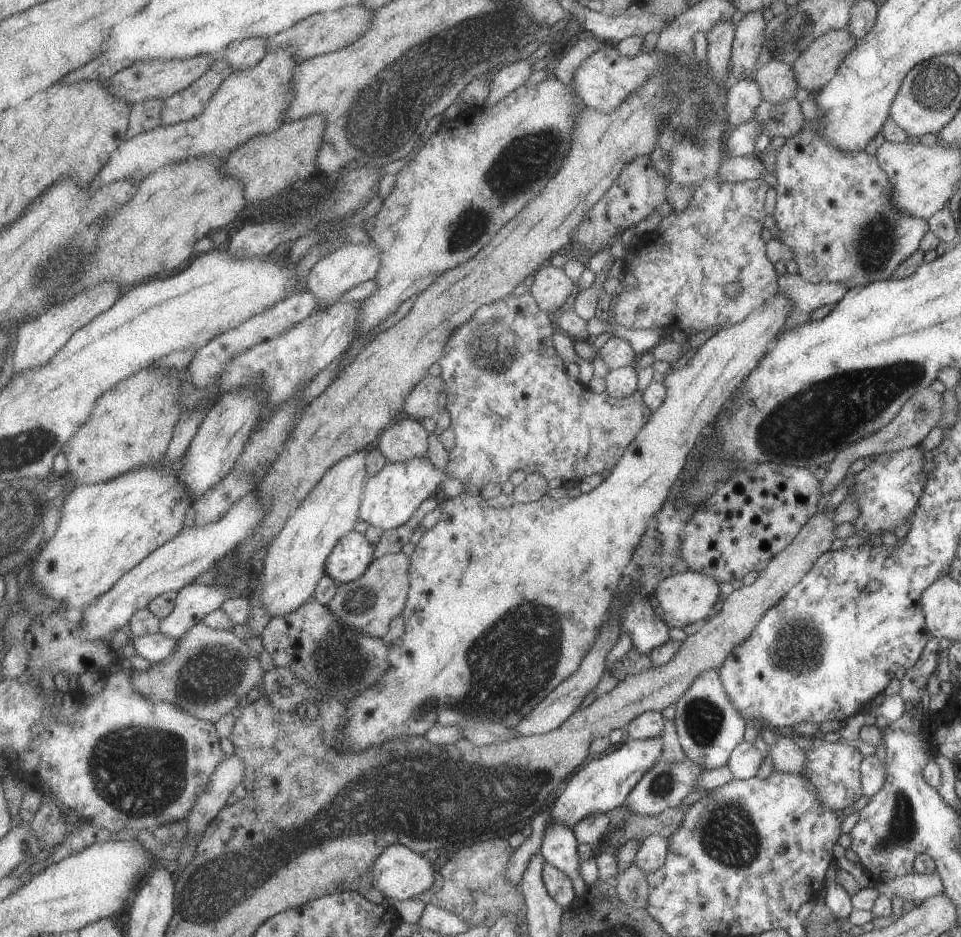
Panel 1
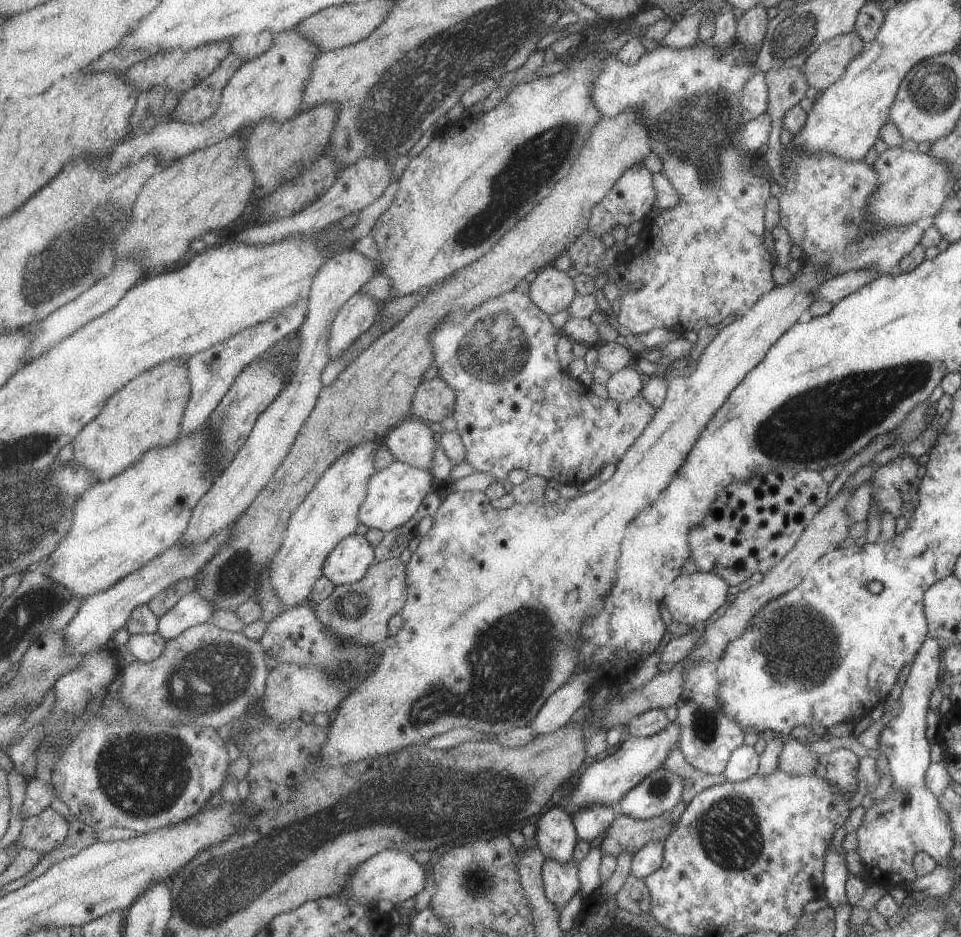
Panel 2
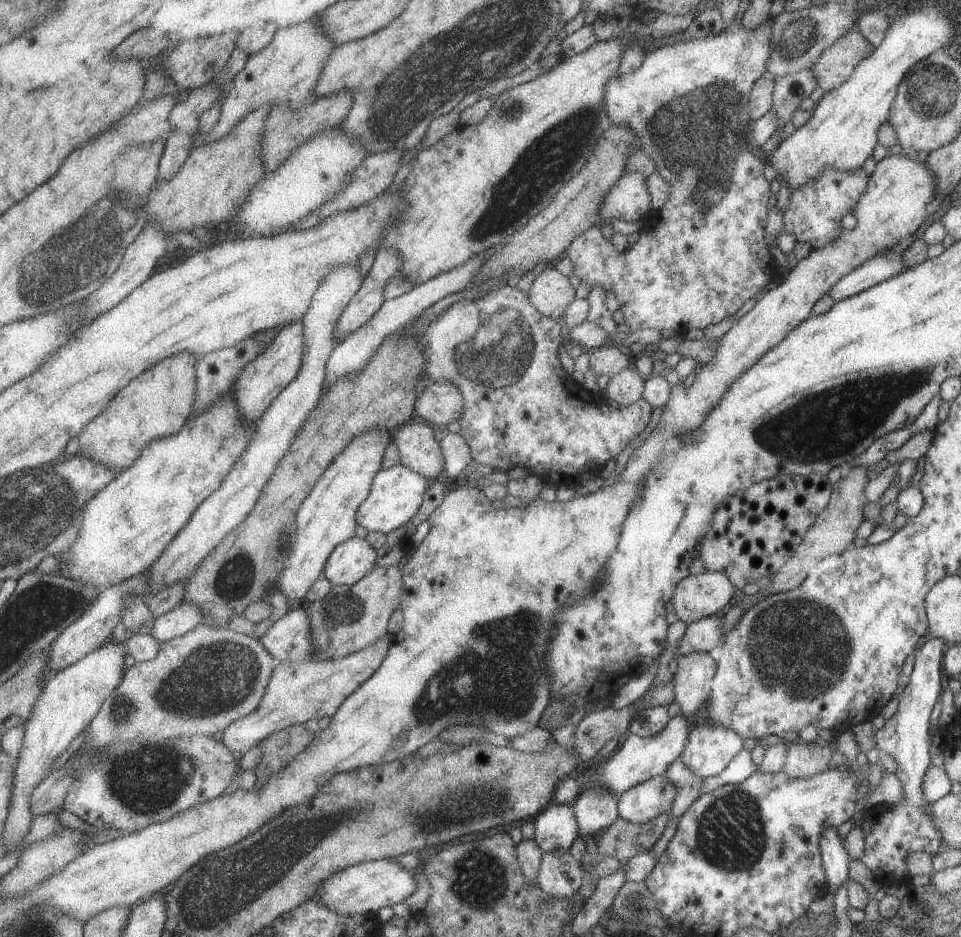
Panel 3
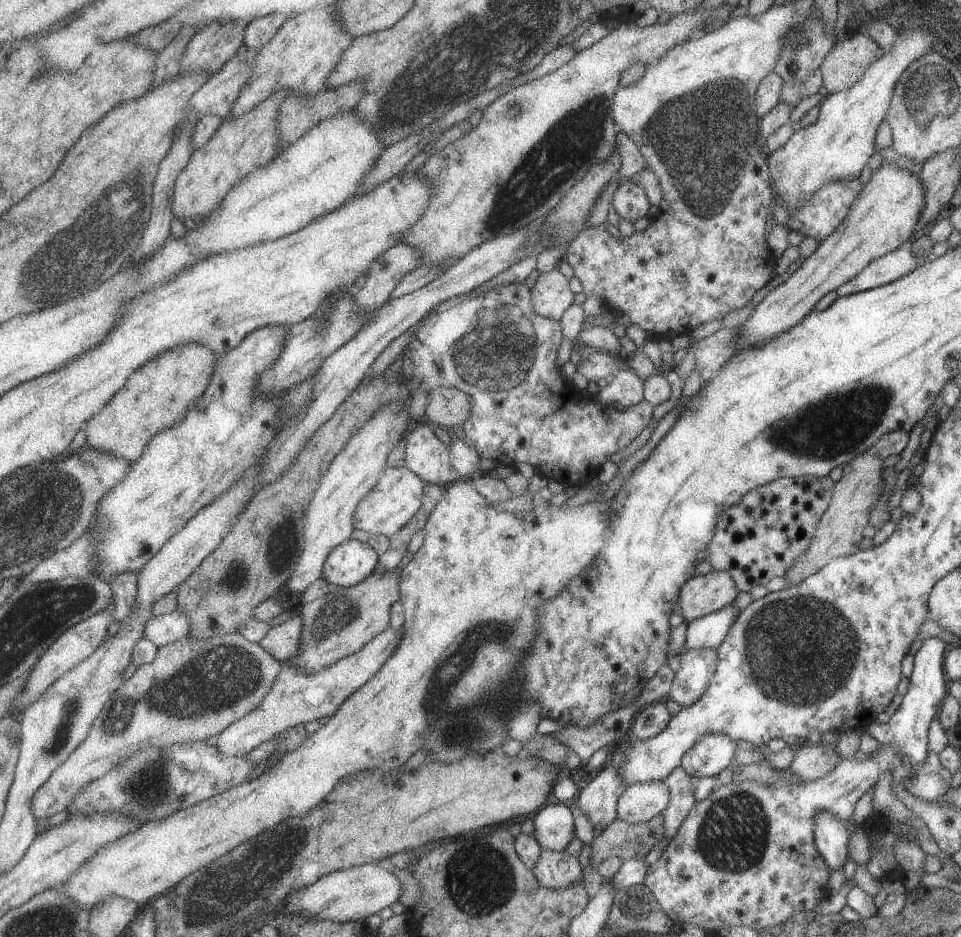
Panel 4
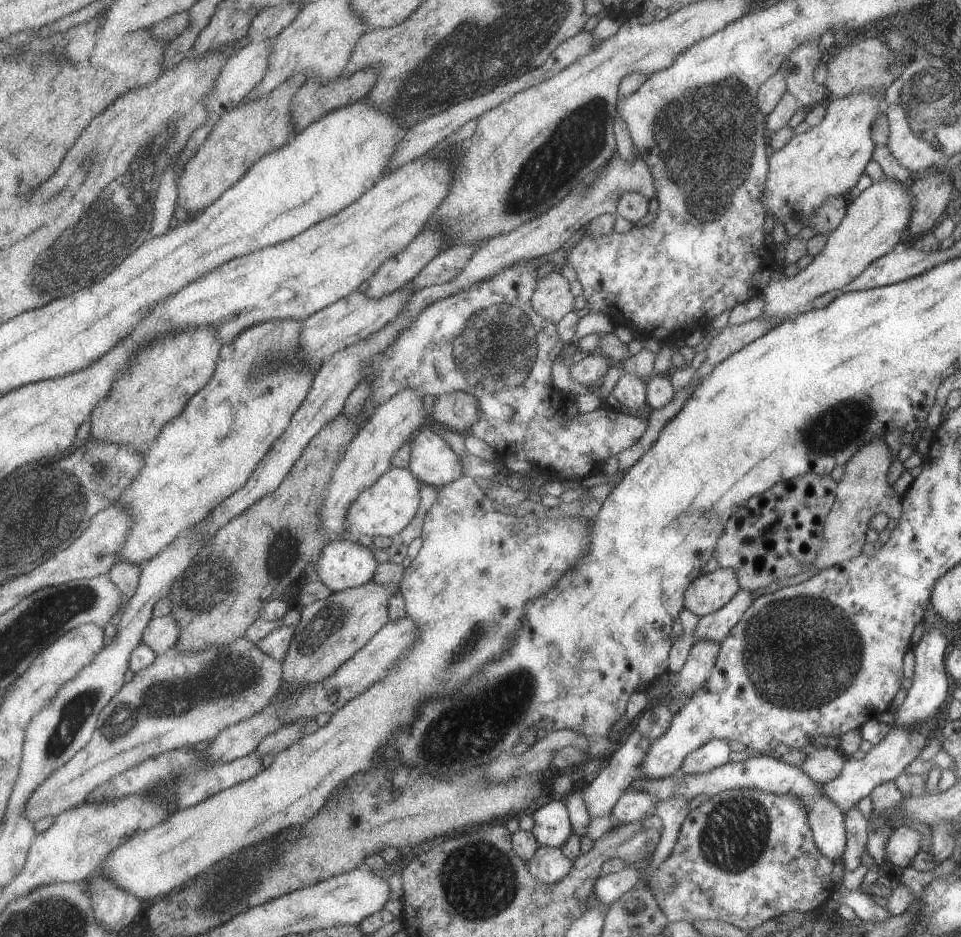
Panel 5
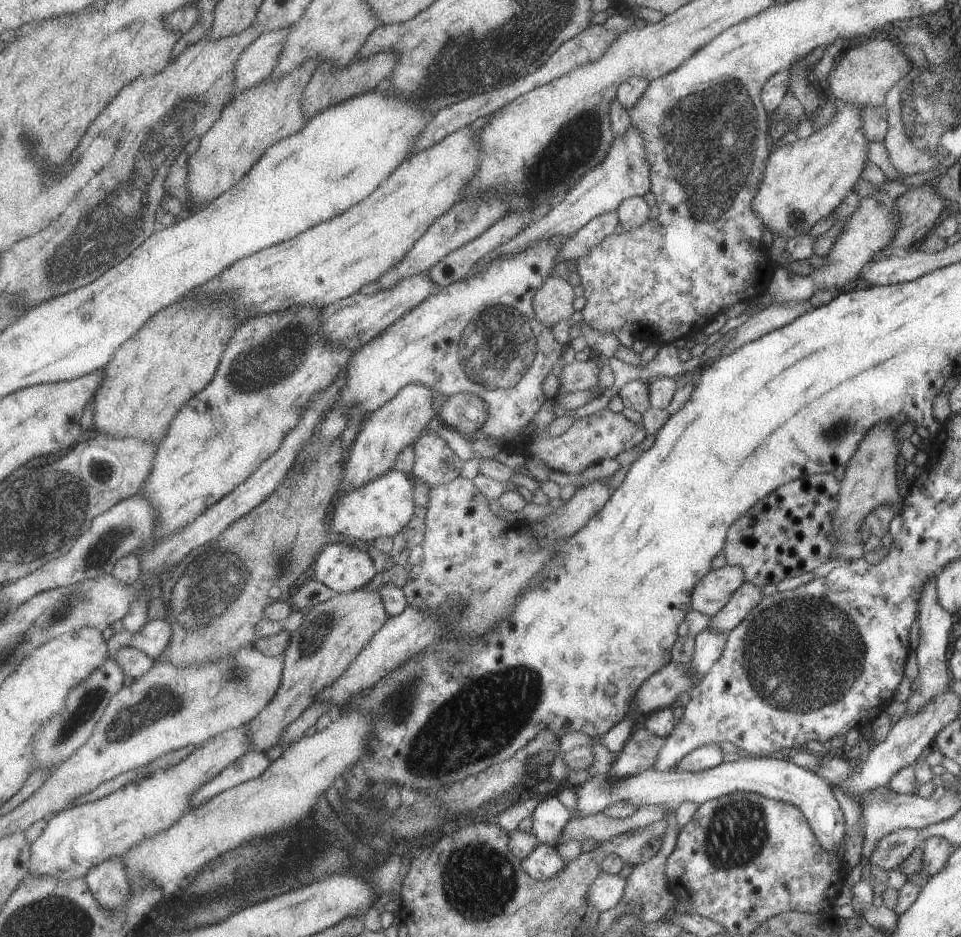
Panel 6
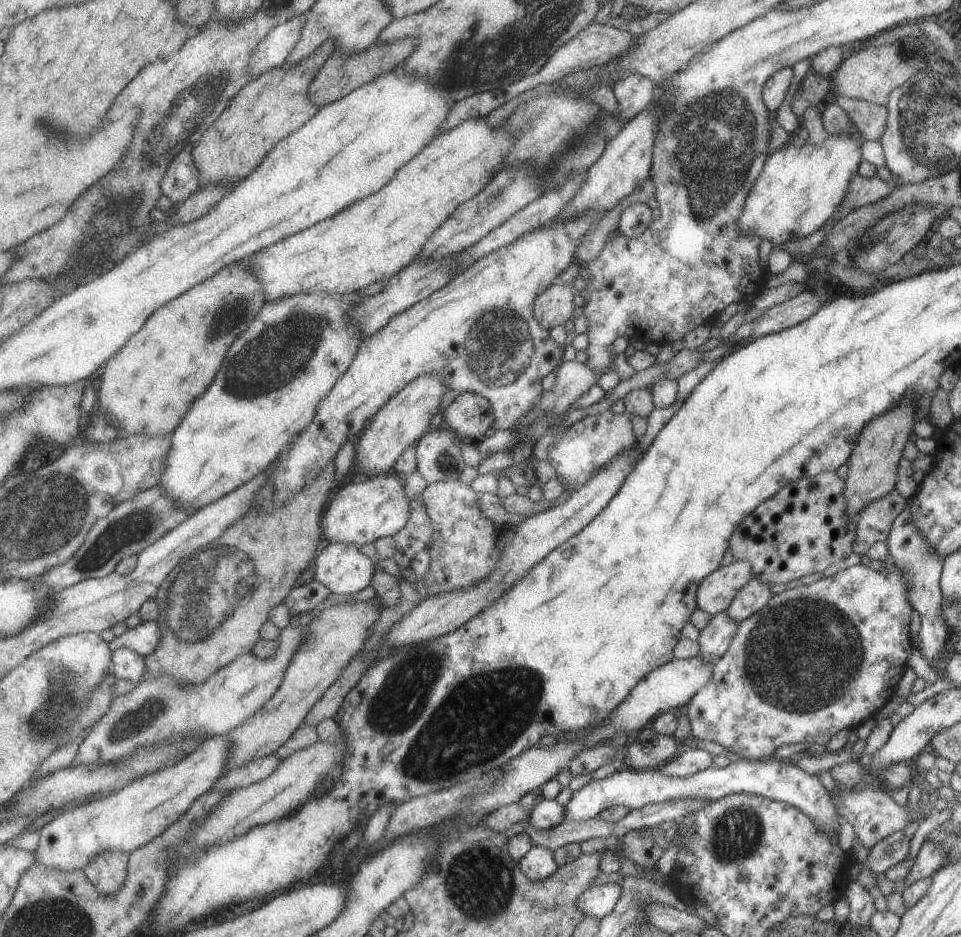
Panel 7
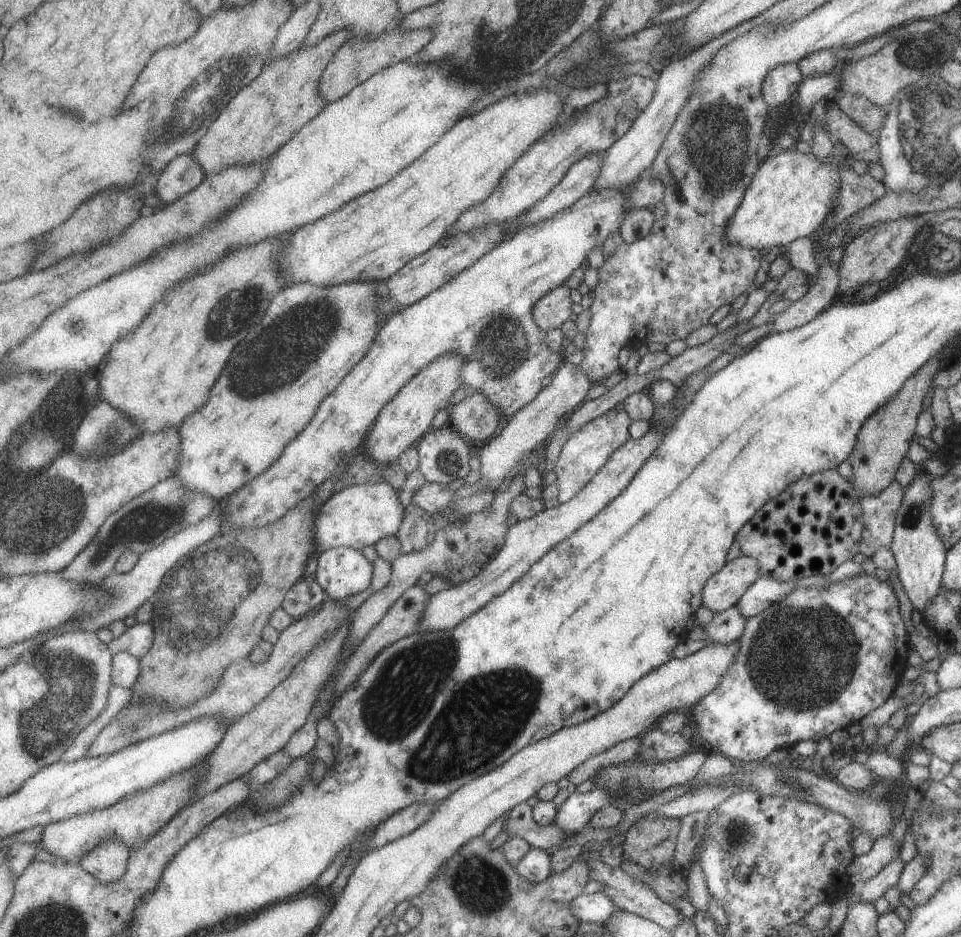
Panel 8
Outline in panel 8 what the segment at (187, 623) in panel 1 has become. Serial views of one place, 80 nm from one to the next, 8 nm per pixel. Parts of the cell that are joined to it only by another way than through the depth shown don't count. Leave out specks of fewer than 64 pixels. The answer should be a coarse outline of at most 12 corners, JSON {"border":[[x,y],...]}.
{"border":[[137,623],[108,644],[114,656],[152,650],[156,627]]}

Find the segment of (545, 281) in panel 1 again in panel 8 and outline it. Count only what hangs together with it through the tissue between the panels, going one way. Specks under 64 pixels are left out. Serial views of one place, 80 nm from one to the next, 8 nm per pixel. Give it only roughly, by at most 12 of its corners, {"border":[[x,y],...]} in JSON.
{"border":[[570,288],[546,292],[531,309],[543,331],[559,329],[571,314]]}

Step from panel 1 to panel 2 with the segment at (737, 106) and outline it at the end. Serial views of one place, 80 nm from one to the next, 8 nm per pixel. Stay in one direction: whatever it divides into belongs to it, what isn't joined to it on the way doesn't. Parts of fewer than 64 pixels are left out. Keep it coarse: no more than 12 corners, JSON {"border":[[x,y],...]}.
{"border":[[757,72],[740,94],[740,117],[750,121],[766,112],[764,74]]}

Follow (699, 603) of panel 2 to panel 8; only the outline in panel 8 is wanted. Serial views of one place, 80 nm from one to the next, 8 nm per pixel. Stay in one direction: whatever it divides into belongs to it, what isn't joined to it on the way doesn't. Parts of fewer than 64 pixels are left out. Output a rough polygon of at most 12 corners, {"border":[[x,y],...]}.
{"border":[[741,555],[712,574],[702,606],[736,606],[757,578],[758,562]]}

